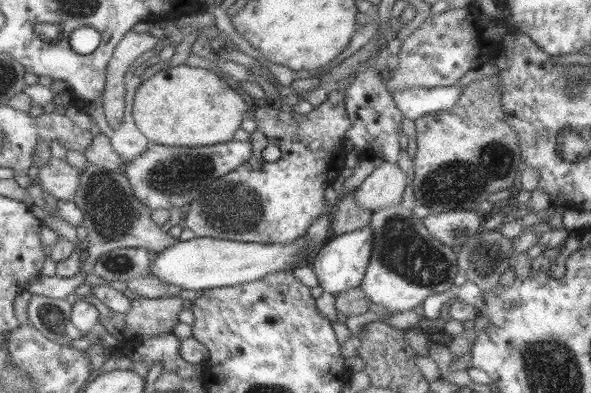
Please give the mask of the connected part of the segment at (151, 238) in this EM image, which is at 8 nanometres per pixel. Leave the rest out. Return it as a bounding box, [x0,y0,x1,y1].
[72,163,179,270]

